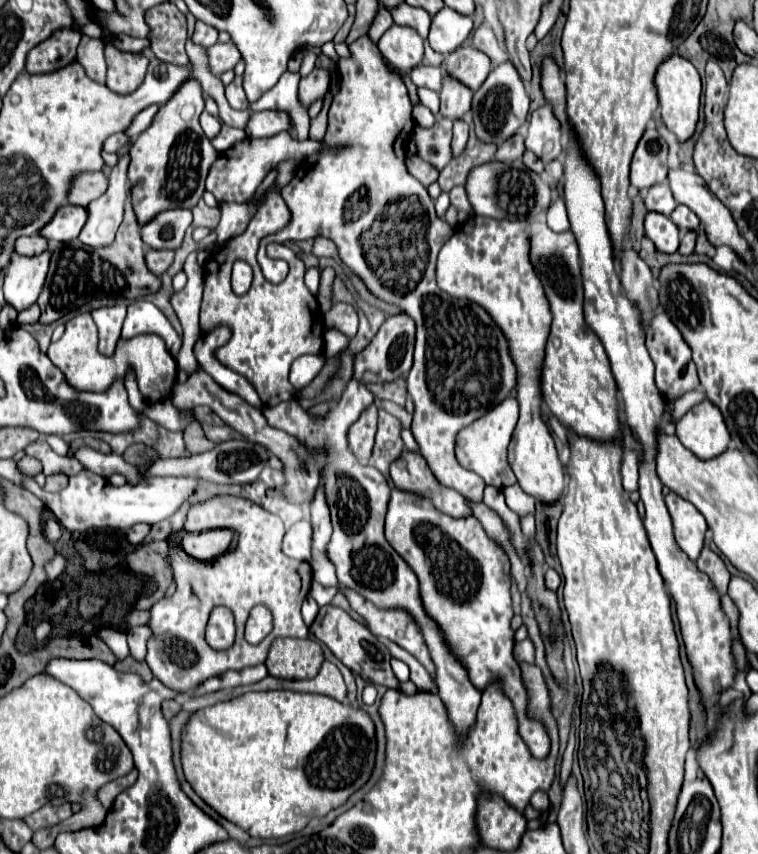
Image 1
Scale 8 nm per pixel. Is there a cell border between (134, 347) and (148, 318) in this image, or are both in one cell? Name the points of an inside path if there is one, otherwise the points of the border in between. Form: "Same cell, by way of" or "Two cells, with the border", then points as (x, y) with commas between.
Two cells, with the border (121, 337), (129, 339), (141, 334), (156, 334), (163, 338), (167, 350), (171, 353), (171, 356), (176, 358)

